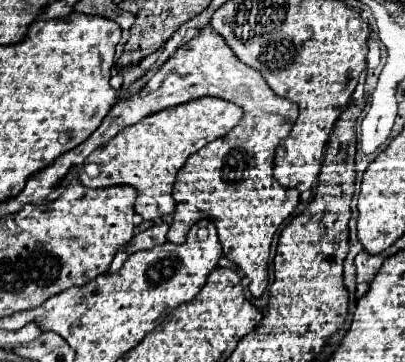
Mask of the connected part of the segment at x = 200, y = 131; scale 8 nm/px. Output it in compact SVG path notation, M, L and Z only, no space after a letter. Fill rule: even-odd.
M209 96L145 116L141 122L125 126L115 138L93 150L79 170L79 182L93 190L119 184L133 186L137 190L134 211L143 220L155 220L173 214L175 200L171 196L171 190L181 166L205 144L225 136L241 120L241 116L243 110L239 106ZM91 164L97 166L95 176L87 170Z

